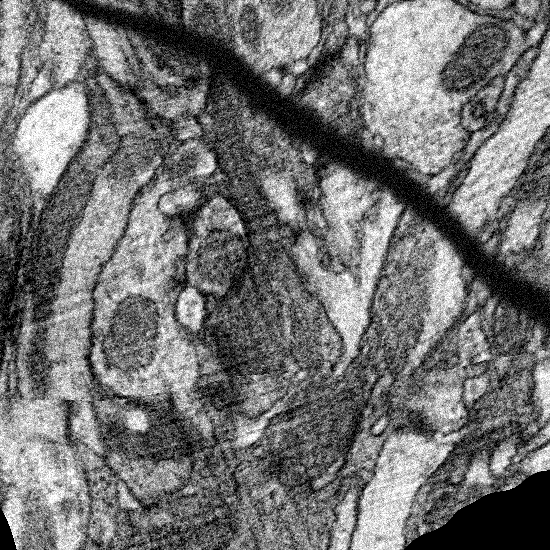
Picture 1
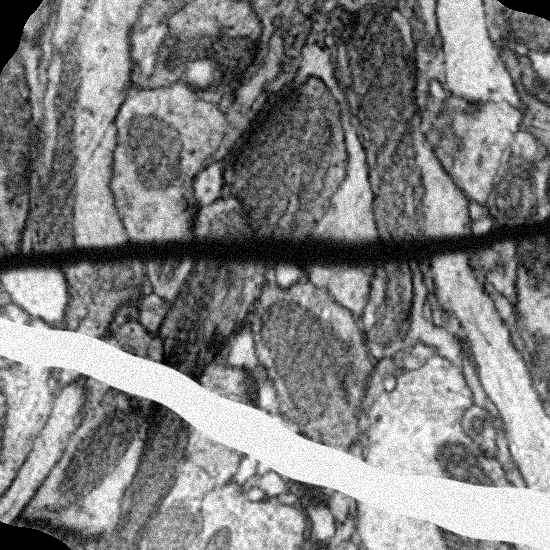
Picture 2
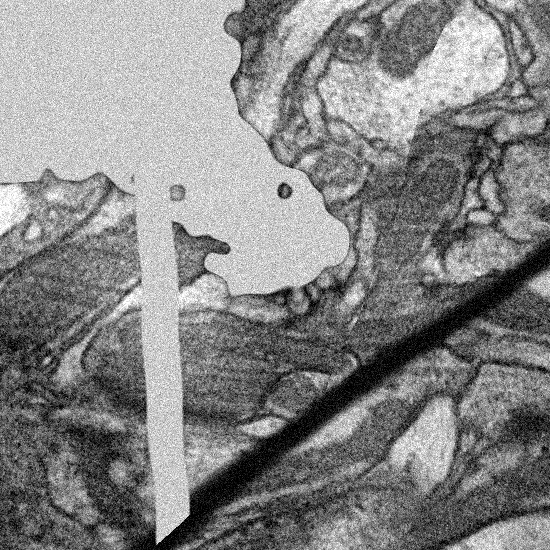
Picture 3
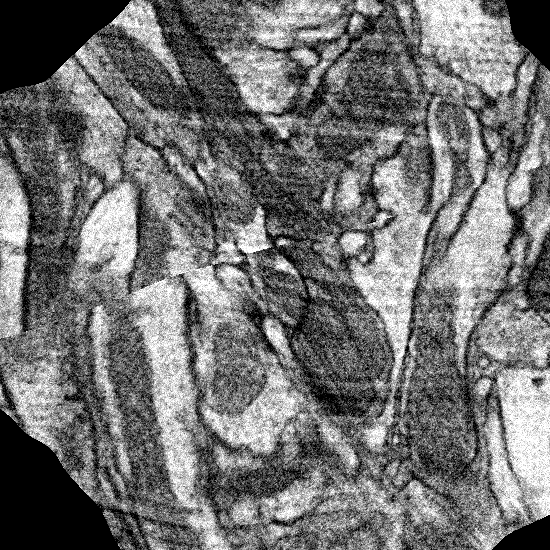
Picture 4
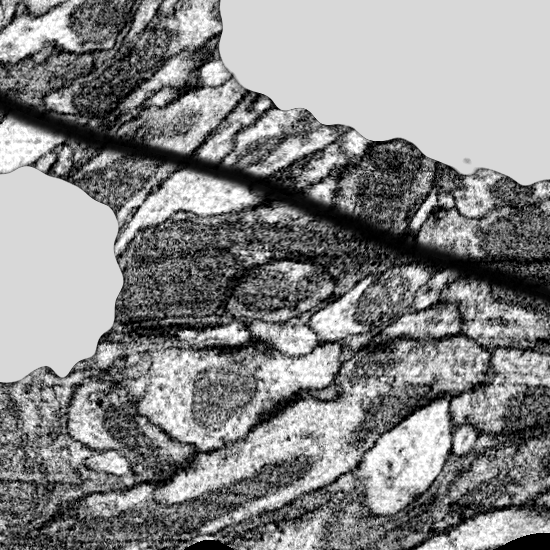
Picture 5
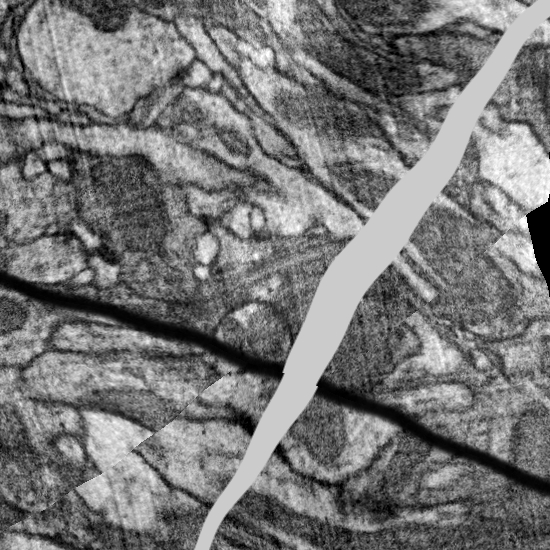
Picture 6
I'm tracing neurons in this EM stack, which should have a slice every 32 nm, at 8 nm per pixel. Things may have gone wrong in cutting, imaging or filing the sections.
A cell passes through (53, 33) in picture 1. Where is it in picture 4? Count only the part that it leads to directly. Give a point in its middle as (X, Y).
(94, 127)

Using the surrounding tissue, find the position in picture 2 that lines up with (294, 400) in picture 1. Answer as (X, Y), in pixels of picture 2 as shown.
(350, 101)

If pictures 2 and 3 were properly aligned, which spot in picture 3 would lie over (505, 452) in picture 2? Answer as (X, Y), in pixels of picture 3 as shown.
(368, 9)

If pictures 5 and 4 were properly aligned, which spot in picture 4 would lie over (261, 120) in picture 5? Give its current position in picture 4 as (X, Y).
(485, 170)

